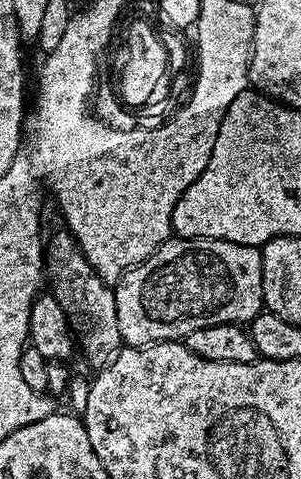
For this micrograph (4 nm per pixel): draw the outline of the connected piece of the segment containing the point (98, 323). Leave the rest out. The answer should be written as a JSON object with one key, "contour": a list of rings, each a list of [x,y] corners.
{"contour":[[[60,229],[53,236],[48,236],[45,252],[45,269],[43,272],[44,282],[47,284],[48,294],[55,296],[59,305],[72,317],[71,321],[75,330],[76,338],[79,340],[79,355],[82,355],[93,369],[106,367],[114,357],[121,352],[123,346],[121,334],[119,333],[119,309],[115,309],[115,290],[104,279],[100,279],[95,273],[81,247],[77,244],[77,238],[67,229]]]}

